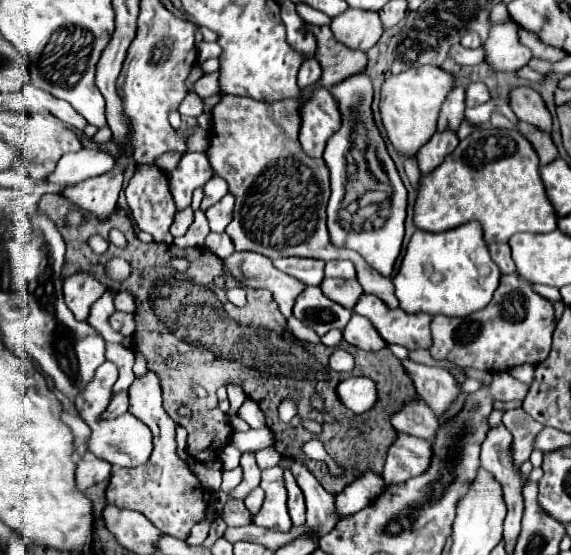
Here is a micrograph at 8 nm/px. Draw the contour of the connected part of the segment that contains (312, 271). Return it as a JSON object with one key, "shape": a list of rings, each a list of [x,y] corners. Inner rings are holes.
{"shape":[[[278,258],[274,260],[274,266],[294,278],[298,278],[302,284],[318,286],[324,278],[324,262],[322,260],[310,260],[310,258]]]}

